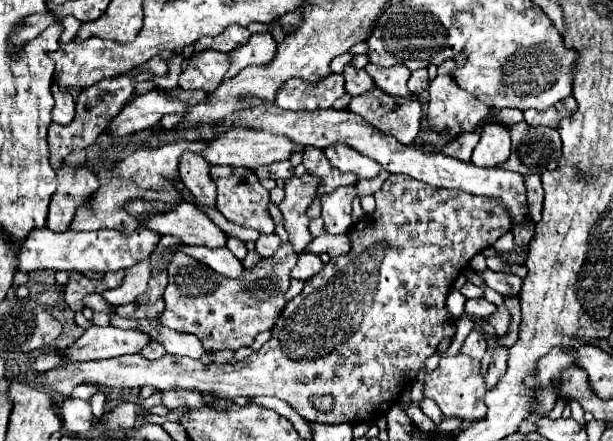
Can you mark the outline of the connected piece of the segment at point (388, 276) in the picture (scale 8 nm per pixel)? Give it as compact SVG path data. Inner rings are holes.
M386 180L382 184L382 188L374 194L376 198L376 210L372 214L364 214L360 222L356 222L350 230L348 230L348 238L350 238L350 252L348 254L342 254L338 258L332 258L316 276L312 276L306 284L304 284L304 290L302 294L298 294L296 298L292 298L282 316L276 320L274 328L272 328L272 338L258 350L254 352L252 356L236 362L236 364L204 364L202 360L194 360L194 358L188 358L188 356L172 356L172 354L166 354L162 356L160 360L146 360L142 358L140 354L132 354L132 356L120 356L120 358L108 358L108 360L90 360L90 362L72 362L68 366L60 366L60 368L54 368L54 370L48 370L44 372L38 382L44 386L44 388L52 388L64 396L70 396L70 392L74 390L74 386L78 384L100 384L100 386L106 386L106 388L116 388L116 390L124 390L124 388L144 388L144 386L154 386L156 390L164 392L164 390L198 390L200 394L214 394L218 398L236 398L236 396L276 396L284 402L288 402L304 420L312 420L312 422L324 422L324 424L342 424L342 422L348 422L348 424L360 424L360 422L376 422L378 418L382 418L386 414L388 408L392 408L392 404L398 402L400 398L400 392L404 390L404 386L412 384L418 370L422 368L424 360L428 356L434 354L436 346L444 340L444 338L450 338L454 336L456 332L456 324L454 324L454 318L452 314L446 310L446 296L448 292L452 290L452 284L454 280L460 276L460 272L464 268L470 266L470 260L480 254L484 248L492 246L500 236L504 236L510 228L512 228L512 222L508 220L508 212L504 212L500 200L484 200L484 196L472 196L472 194L466 194L466 192L460 192L460 190L446 189L446 188L432 188L424 182L418 182L418 180ZM314 394L332 394L336 398L334 402L334 410L332 412L316 412L316 408L312 406L312 402L308 400L310 396Z

